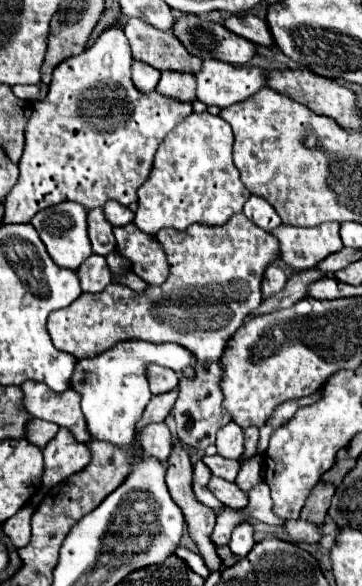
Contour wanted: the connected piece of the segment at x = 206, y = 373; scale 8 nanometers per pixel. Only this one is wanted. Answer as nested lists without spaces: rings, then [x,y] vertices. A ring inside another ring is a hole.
[[[206,364],[206,366],[196,368],[194,380],[182,378],[178,384],[180,394],[178,394],[178,400],[174,406],[174,418],[178,424],[178,438],[196,450],[206,450],[210,444],[214,444],[216,432],[232,420],[230,414],[222,408],[222,392],[218,386],[220,378],[222,378],[220,364]]]

